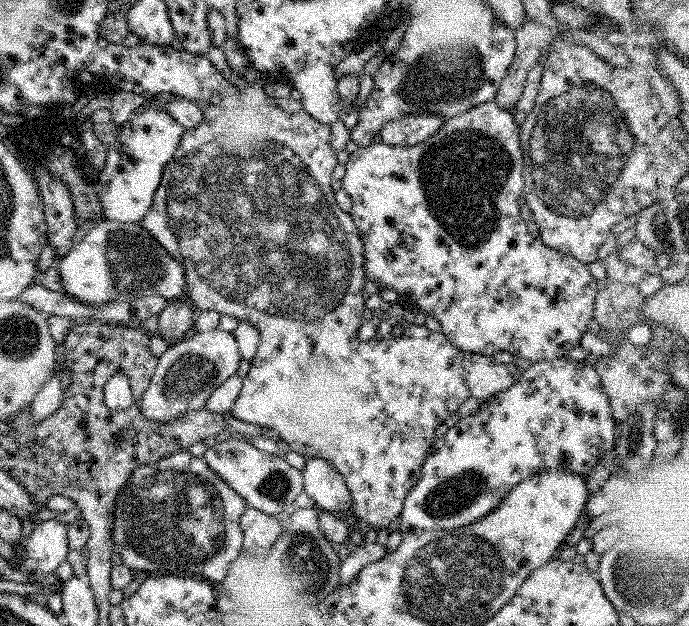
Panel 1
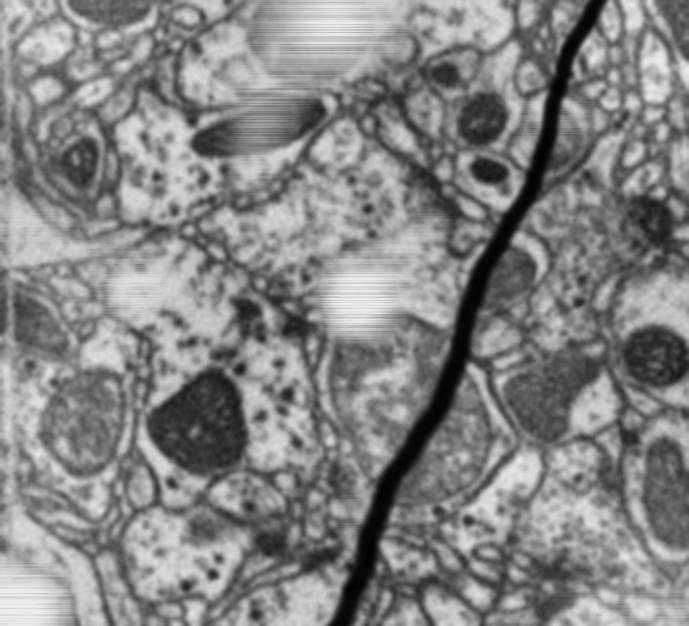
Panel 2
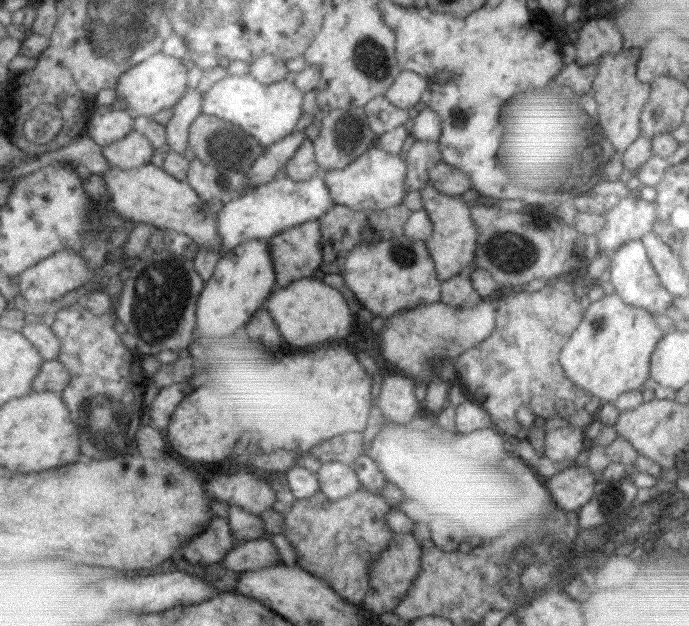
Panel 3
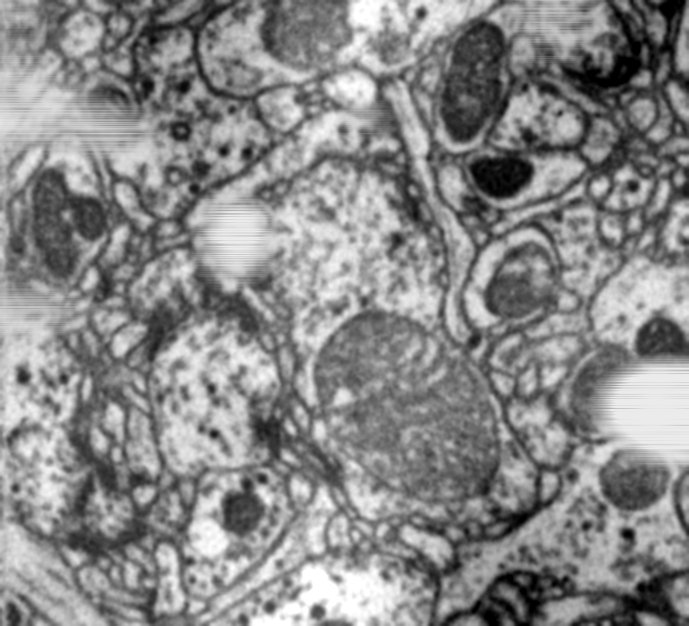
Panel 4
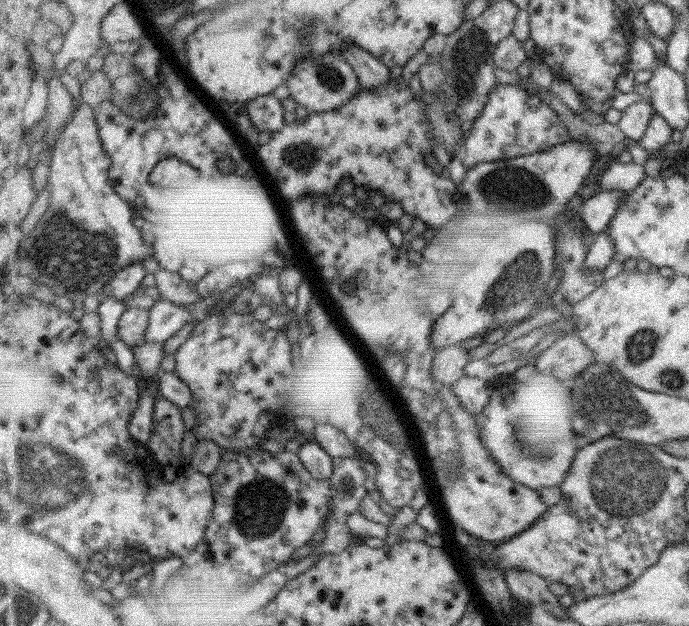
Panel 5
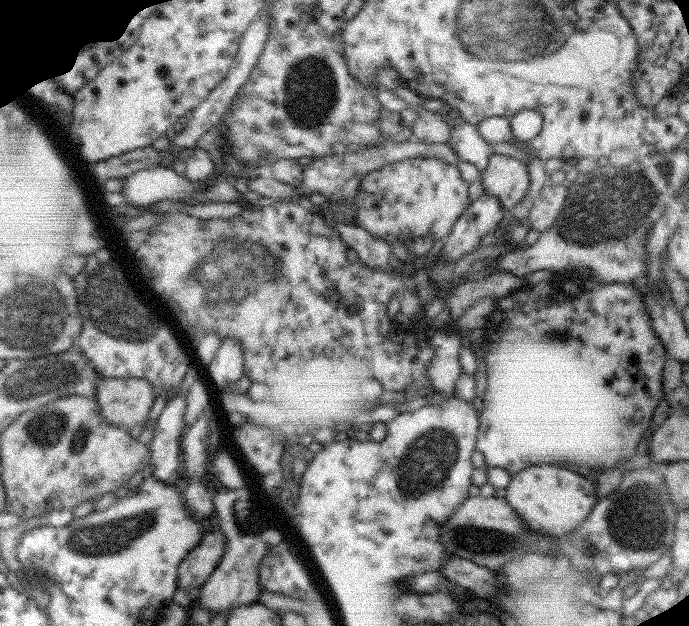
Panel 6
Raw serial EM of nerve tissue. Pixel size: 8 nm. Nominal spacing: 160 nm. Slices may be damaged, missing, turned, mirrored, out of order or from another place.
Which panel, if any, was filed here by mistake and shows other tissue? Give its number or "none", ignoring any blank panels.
3

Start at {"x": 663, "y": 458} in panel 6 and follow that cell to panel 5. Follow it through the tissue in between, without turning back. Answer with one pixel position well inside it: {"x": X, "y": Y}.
{"x": 126, "y": 22}

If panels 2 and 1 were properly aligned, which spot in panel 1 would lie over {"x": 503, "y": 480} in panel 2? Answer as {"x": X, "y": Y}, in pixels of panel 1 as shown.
{"x": 133, "y": 183}

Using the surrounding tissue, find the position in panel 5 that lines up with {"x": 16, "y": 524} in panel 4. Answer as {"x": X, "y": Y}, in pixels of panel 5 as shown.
{"x": 23, "y": 520}

